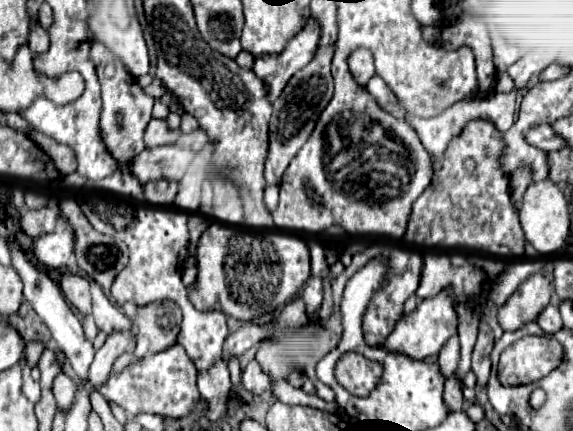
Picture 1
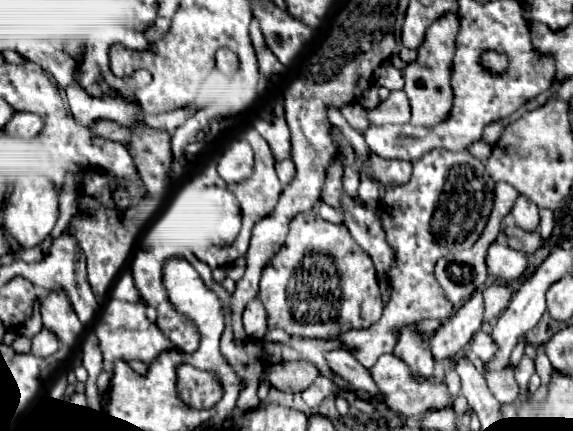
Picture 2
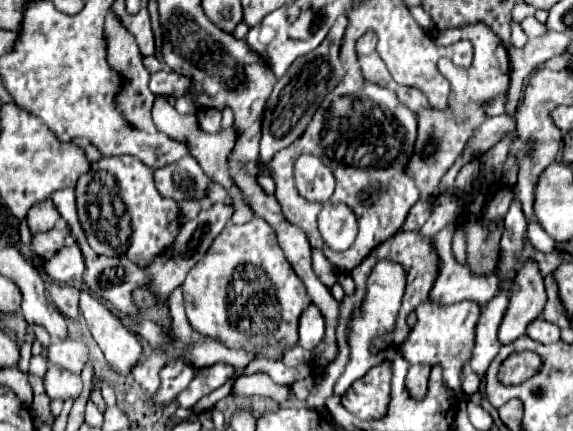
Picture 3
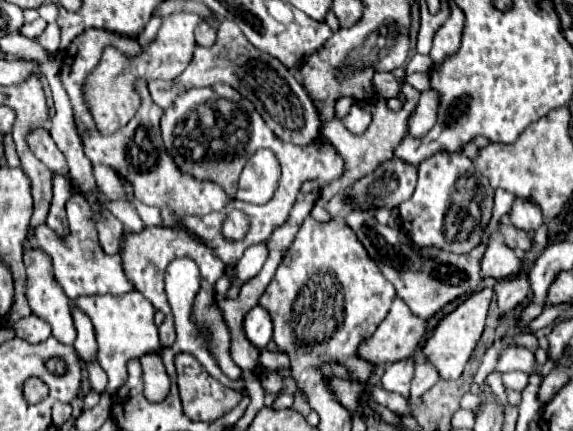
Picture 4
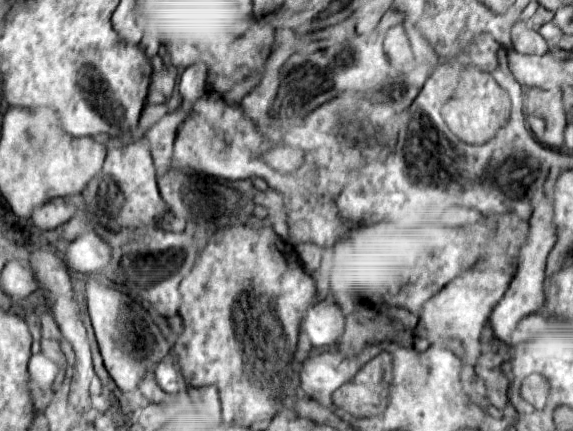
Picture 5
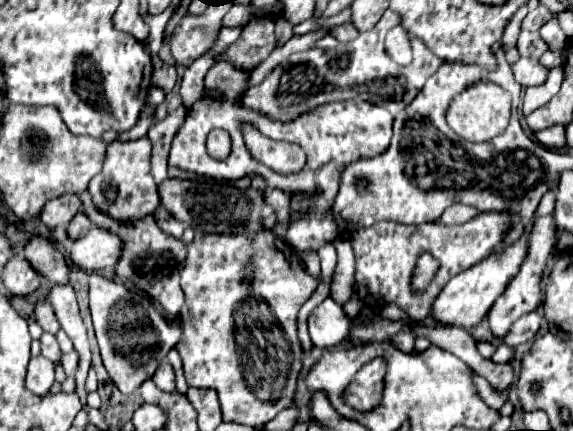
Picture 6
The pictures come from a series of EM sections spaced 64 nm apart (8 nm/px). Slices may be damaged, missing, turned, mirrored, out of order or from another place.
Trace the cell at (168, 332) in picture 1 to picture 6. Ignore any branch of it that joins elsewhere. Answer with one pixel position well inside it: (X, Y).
(182, 420)

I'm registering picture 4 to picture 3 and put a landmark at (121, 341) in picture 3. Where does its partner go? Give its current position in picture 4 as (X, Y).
(451, 341)

